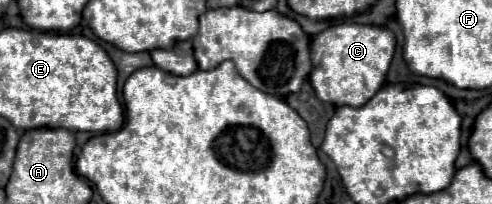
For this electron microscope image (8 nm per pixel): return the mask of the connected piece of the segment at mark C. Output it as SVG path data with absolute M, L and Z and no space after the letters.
M342 22L313 36L313 42L311 42L313 70L311 70L309 80L311 80L311 86L317 94L317 98L321 98L323 102L331 102L335 106L345 106L345 104L347 106L363 106L385 84L385 74L389 70L393 52L395 52L395 36L391 30L381 28L381 26Z

